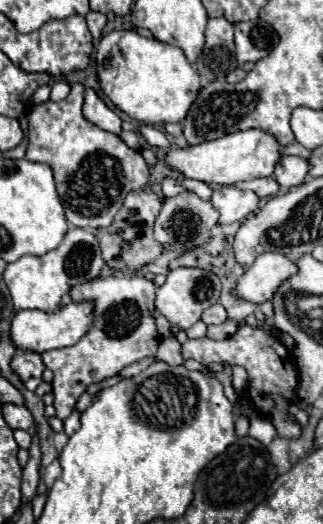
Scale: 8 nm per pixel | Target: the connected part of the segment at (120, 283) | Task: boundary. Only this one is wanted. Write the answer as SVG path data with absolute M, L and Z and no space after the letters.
M110 276L94 282L74 286L72 300L92 298L96 302L96 318L90 332L74 346L50 350L42 354L46 368L52 370L52 392L56 416L66 420L74 410L78 398L90 384L98 384L122 372L122 368L142 360L154 358L160 336L154 326L154 292L156 284L144 276Z

